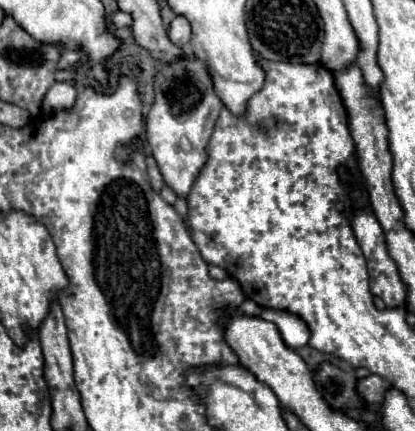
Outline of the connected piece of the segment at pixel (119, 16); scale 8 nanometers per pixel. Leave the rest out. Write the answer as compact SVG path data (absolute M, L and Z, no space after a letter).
M118 11L112 19L110 19L110 23L108 23L108 31L116 31L116 29L120 29L120 27L128 27L128 25L132 25L132 17L128 15L128 13L122 13L122 11Z

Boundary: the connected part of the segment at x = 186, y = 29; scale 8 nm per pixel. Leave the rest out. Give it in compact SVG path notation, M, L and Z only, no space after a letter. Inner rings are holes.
M174 17L168 29L168 37L176 47L186 47L190 43L190 23L184 17Z

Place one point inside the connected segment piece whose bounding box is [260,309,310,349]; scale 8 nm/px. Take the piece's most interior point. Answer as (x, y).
(293, 330)

